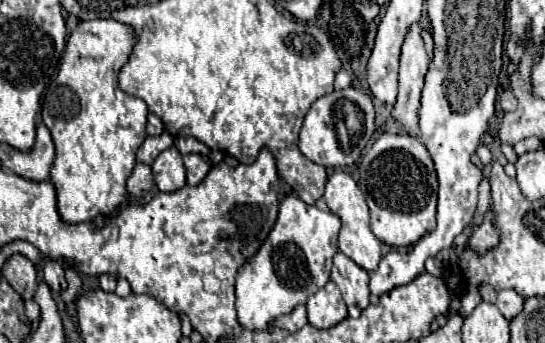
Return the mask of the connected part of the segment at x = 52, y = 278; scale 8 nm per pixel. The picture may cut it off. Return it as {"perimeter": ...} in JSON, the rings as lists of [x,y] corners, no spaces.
{"perimeter":[[[46,261],[44,265],[44,281],[50,285],[52,291],[60,293],[66,287],[66,277],[64,277],[64,269],[58,261]]]}

